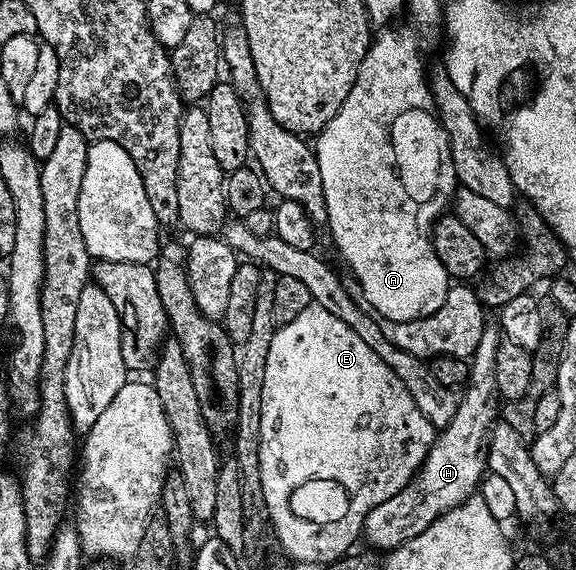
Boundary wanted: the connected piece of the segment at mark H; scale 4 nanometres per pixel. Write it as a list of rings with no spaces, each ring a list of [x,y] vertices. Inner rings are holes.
[[[486,326],[483,337],[479,337],[479,349],[475,349],[472,360],[469,363],[469,384],[464,388],[460,396],[457,410],[453,413],[453,419],[447,426],[440,428],[439,434],[429,450],[427,457],[421,462],[417,474],[409,480],[409,483],[395,497],[383,501],[383,505],[375,505],[371,513],[367,513],[363,528],[363,539],[366,539],[373,548],[381,553],[389,553],[398,547],[402,547],[411,537],[419,537],[423,529],[427,529],[439,517],[443,517],[451,509],[461,506],[469,500],[469,496],[480,488],[483,476],[487,471],[486,447],[489,432],[493,430],[499,419],[499,396],[497,382],[495,381],[495,353],[499,349],[503,336],[496,326]]]

